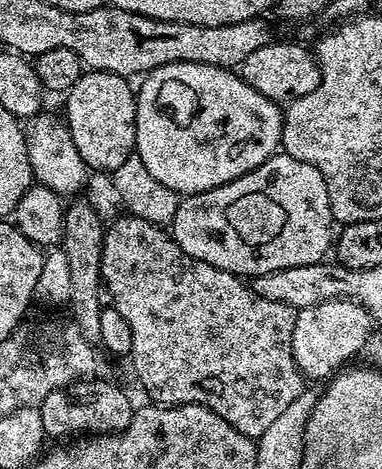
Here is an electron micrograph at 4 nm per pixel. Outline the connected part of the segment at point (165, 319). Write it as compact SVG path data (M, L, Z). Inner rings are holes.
M129 213L123 216L105 228L101 278L105 290L110 290L114 298L112 306L132 329L129 358L134 359L139 385L154 398L151 400L155 404L163 407L183 407L185 403L213 405L212 409L228 425L257 441L304 390L304 376L293 359L295 308L260 297L253 286L245 287L245 282L230 271L188 257L173 234L165 235L159 224Z

